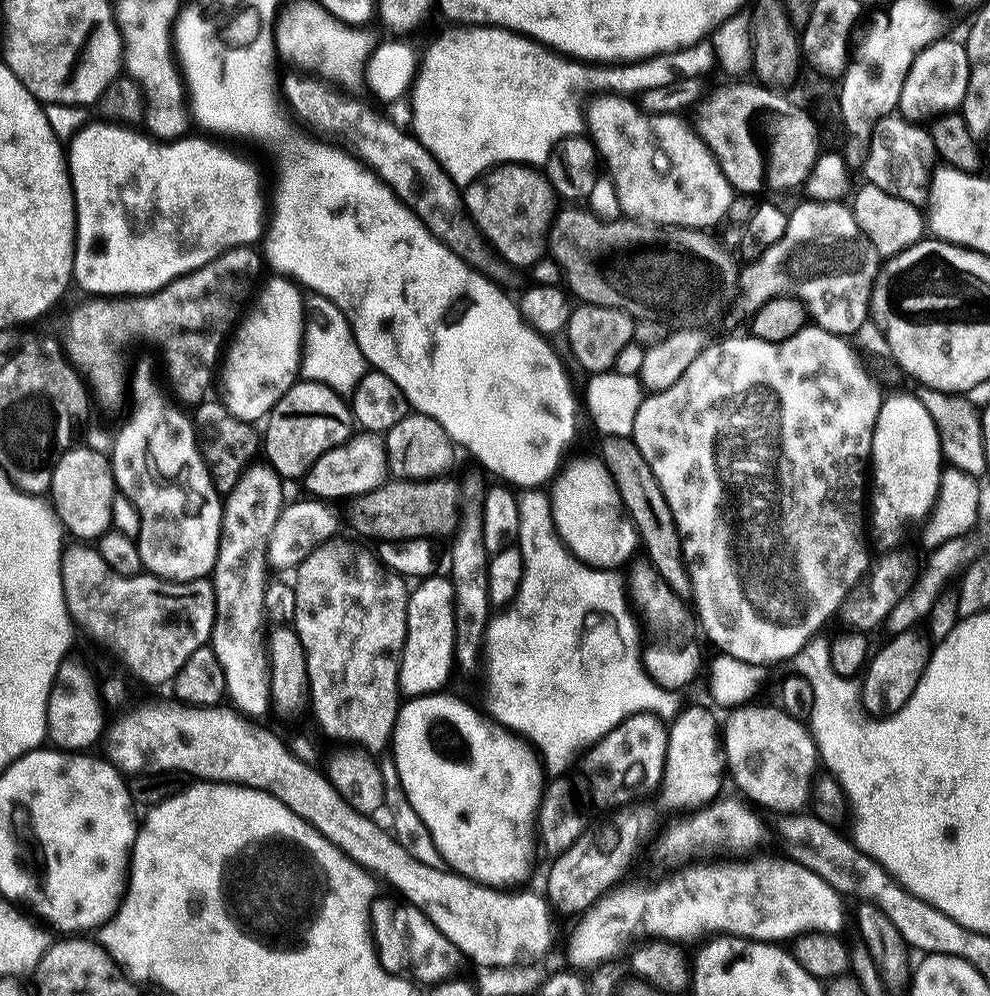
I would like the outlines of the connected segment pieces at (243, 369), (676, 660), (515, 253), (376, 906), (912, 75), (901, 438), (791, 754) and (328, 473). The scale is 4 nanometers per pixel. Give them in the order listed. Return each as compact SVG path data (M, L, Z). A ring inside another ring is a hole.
M272 279L276 280L255 293L246 315L231 333L218 372L219 383L224 383L222 403L234 418L249 422L263 421L300 376L306 300L303 295L300 297L301 289L293 281Z
M647 558L638 560L631 565L631 568L633 567L632 573L627 573L626 591L630 597L631 607L642 625L642 659L644 668L648 675L652 677L652 681L660 685L661 688L665 690L684 688L700 672L700 644L696 641L696 632L698 636L697 617L694 615L689 601L675 588L672 588L666 582L666 578L662 578L662 574L652 564L651 560Z
M497 164L465 187L463 199L468 214L474 220L480 232L489 238L493 249L509 265L532 264L543 258L550 248L550 233L558 215L556 200L558 193L552 187L551 180L539 167L527 164Z
M378 898L372 905L372 931L383 967L398 976L415 978L417 965L449 964L452 960L452 951L456 949L454 942L450 942L446 934L432 932L432 928L428 928L430 918L423 910L407 902L399 903L391 904L388 900ZM410 928L416 928L416 932L424 928L424 932L420 932L420 952L414 950L416 936L409 931Z
M941 38L914 58L914 66L902 82L902 98L898 109L899 115L911 122L928 122L945 114L952 114L963 105L968 89L968 50L963 43Z
M916 394L910 396L892 396L883 401L878 410L872 439L872 458L870 461L870 528L884 540L896 540L900 531L915 520L923 521L935 504L939 492L939 480L942 471L938 430L934 419L923 406Z
M749 702L733 707L727 714L728 721L722 724L722 751L727 760L727 771L732 772L732 780L745 792L749 801L757 800L766 808L778 808L785 814L803 809L810 800L812 781L817 775L818 753L816 741L811 731L801 721L795 720L789 712L779 706L771 708L768 704Z
M360 430L349 436L345 444L326 450L326 454L322 454L322 458L314 462L308 475L303 477L302 484L312 491L309 493L313 497L324 502L333 502L332 500L340 500L343 496L351 498L366 494L380 487L389 479L389 476L390 465L385 437Z

